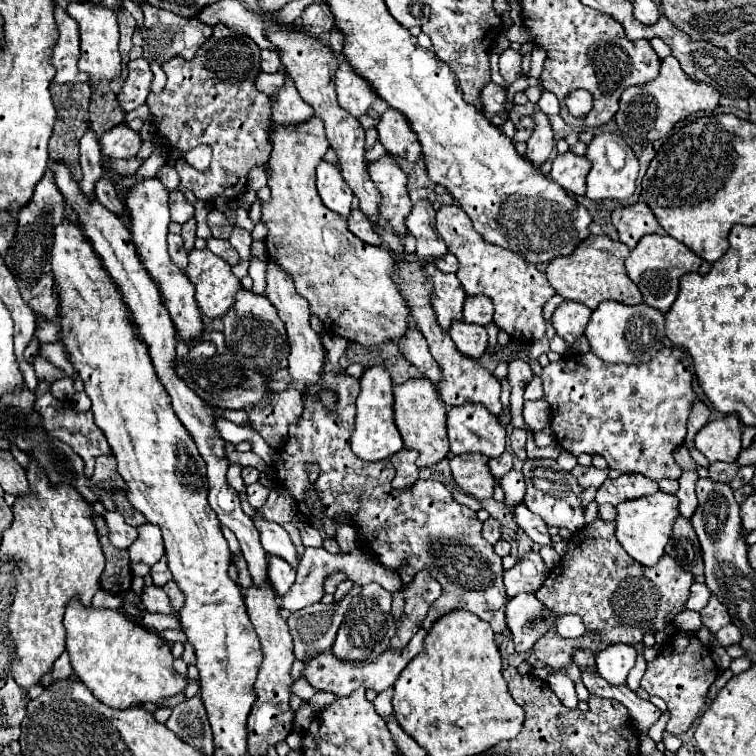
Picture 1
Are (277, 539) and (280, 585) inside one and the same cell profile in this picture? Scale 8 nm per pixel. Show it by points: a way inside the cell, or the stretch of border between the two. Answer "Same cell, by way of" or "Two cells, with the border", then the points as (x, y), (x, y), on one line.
Two cells, with the border (268, 556), (282, 557), (285, 561), (287, 561), (287, 563), (289, 563), (289, 565), (291, 565), (291, 567), (296, 568)

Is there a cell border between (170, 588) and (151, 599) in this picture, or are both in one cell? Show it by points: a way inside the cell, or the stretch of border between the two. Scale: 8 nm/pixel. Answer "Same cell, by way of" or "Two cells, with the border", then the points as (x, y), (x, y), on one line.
Two cells, with the border (163, 588), (163, 591), (165, 591), (165, 593), (169, 596), (172, 608), (175, 609), (177, 613)

